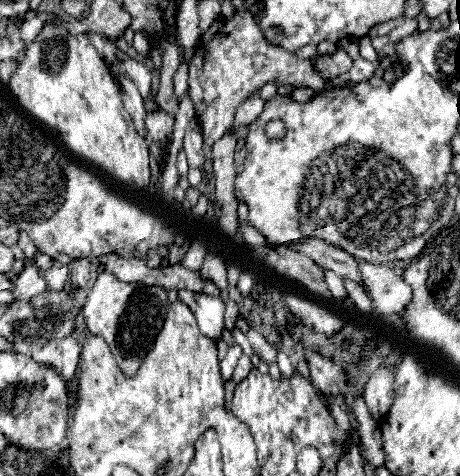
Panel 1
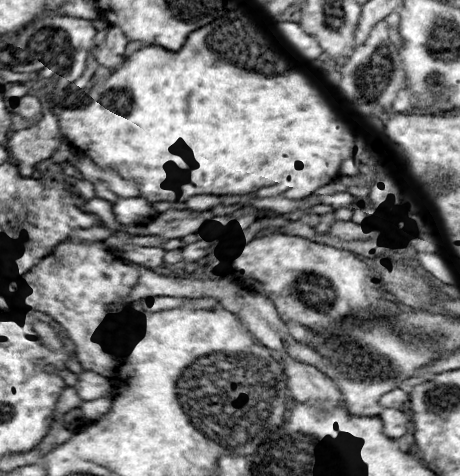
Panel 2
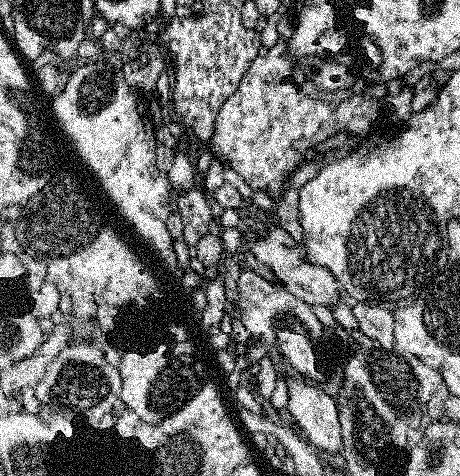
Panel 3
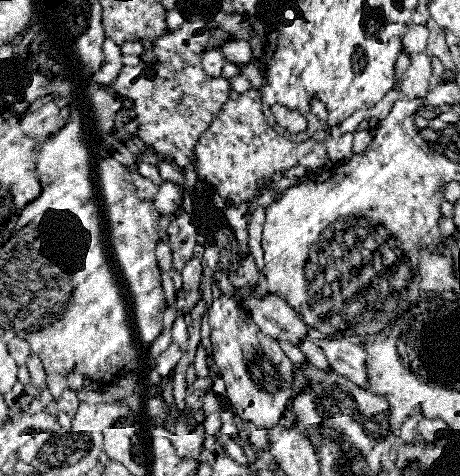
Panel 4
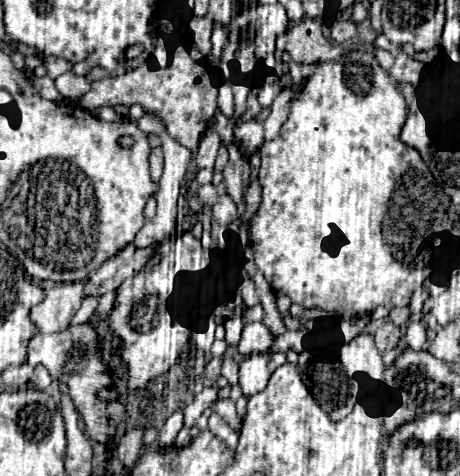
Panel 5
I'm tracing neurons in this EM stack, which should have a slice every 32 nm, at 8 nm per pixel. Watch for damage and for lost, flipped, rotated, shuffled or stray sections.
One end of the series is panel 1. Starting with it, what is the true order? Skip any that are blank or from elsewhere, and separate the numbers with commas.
1, 5, 2, 4, 3

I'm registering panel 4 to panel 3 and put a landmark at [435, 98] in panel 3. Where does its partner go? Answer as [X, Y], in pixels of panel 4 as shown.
[371, 140]

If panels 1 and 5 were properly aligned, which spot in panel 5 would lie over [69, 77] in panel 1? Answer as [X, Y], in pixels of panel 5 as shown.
[344, 99]

